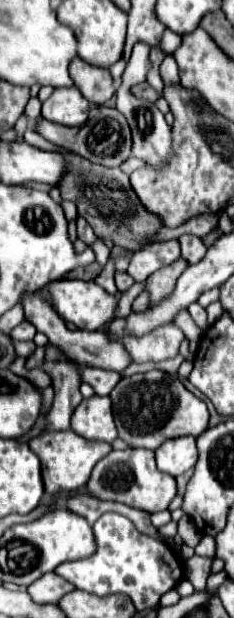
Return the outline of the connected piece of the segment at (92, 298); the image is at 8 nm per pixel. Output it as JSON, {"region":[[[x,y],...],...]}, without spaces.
{"region":[[[54,281],[50,283],[50,295],[64,321],[86,331],[100,331],[106,327],[114,319],[118,307],[118,297],[104,291],[94,281]]]}

